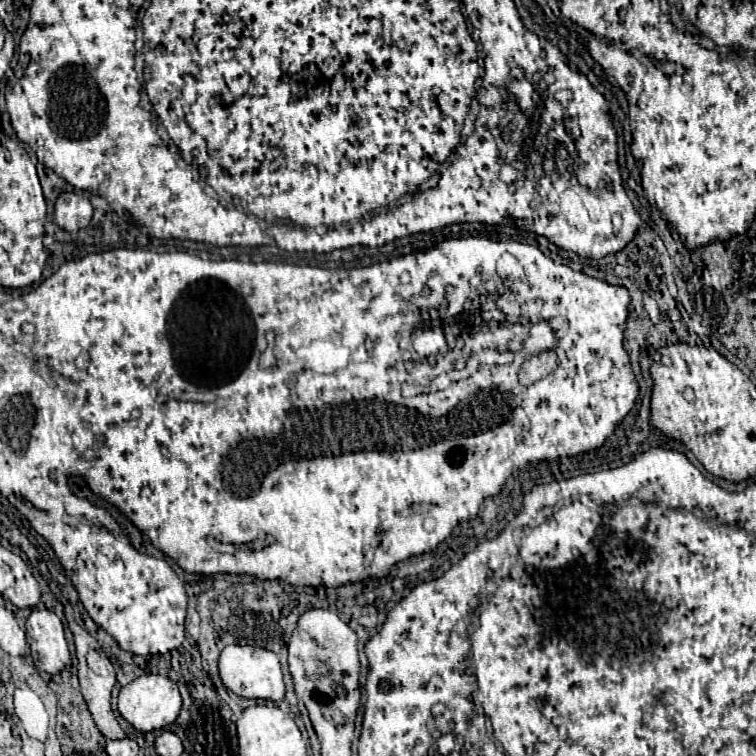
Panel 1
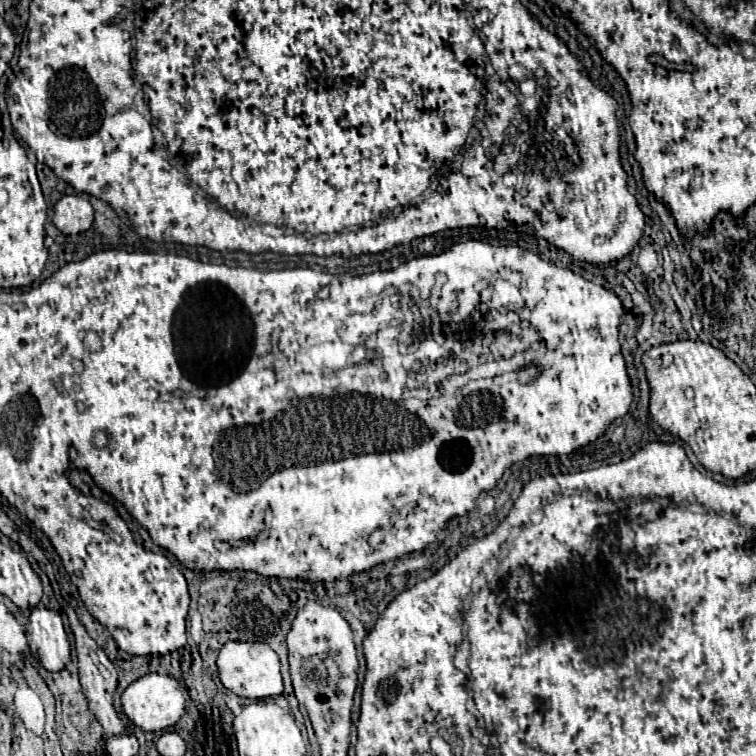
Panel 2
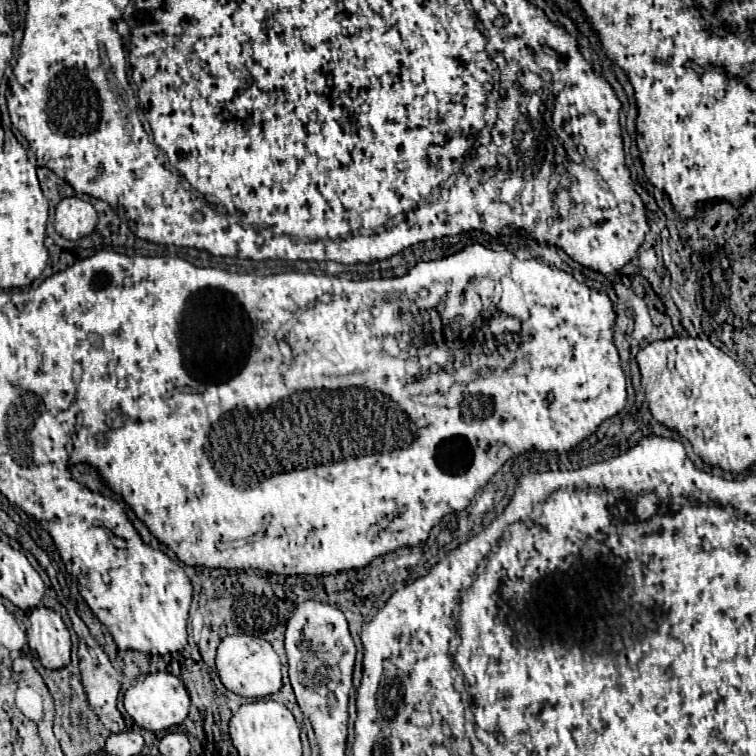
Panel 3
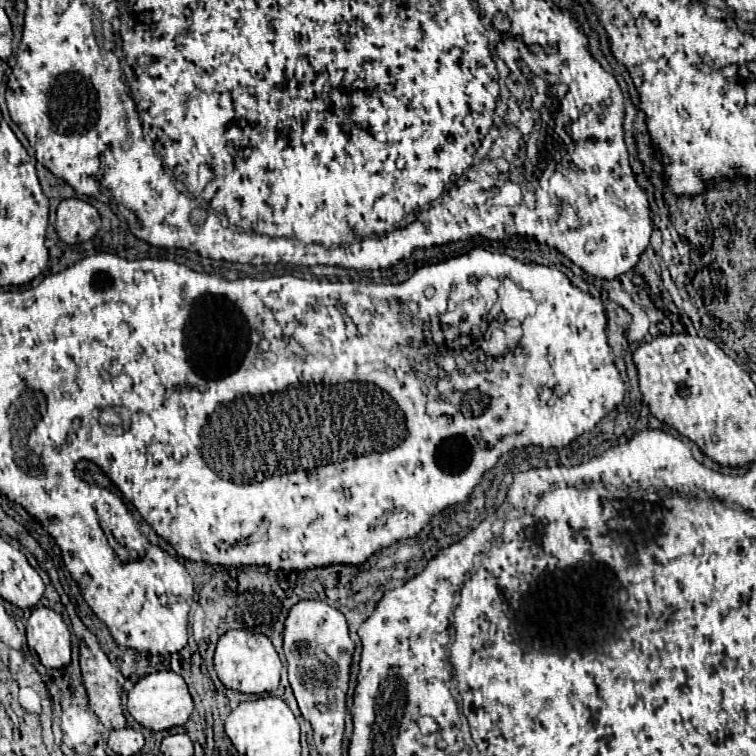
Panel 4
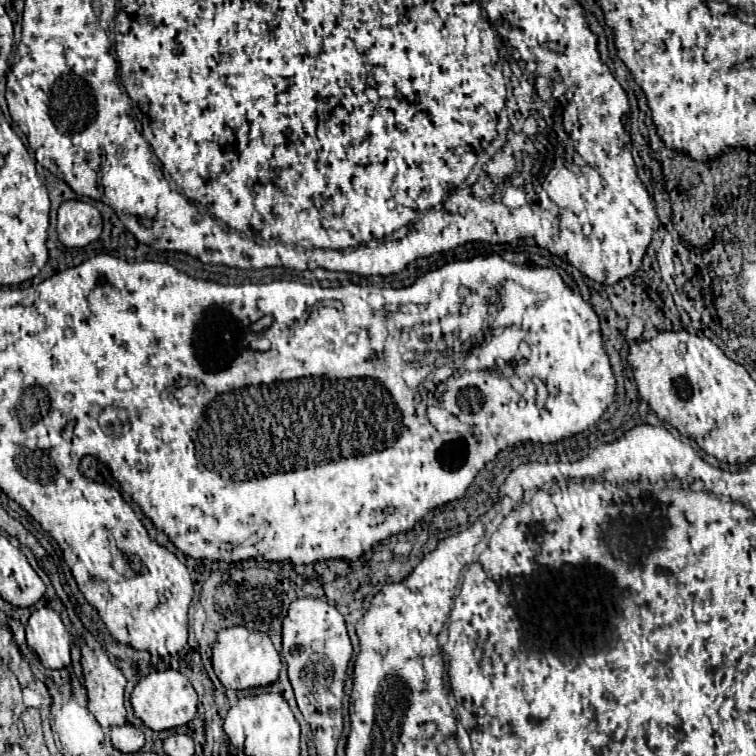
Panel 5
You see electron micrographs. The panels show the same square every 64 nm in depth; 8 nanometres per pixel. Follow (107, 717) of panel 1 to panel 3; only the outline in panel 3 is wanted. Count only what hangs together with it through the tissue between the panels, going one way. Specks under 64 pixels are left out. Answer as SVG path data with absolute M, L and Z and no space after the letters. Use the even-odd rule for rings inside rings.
M78 616L72 618L72 626L74 626L74 632L76 632L78 638L80 638L80 646L78 646L80 674L82 674L82 684L84 684L84 690L86 690L90 708L96 712L96 716L100 718L100 722L102 722L110 732L114 732L114 734L124 732L124 720L122 720L122 714L120 714L118 708L116 708L116 698L118 698L118 692L120 692L120 678L122 678L122 674L114 670L114 666L110 664L108 656L106 656L104 650L98 646L98 642L90 636L86 624L84 624Z

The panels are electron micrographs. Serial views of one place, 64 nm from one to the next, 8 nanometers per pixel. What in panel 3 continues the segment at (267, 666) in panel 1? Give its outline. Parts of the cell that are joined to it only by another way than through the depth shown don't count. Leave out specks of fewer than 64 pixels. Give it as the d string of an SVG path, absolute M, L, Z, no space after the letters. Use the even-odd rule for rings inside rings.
M242 634L226 636L218 646L216 668L218 668L218 676L220 676L222 684L238 696L266 698L282 688L280 658L274 652L274 648L270 646L270 642L256 638L256 636L242 636Z

